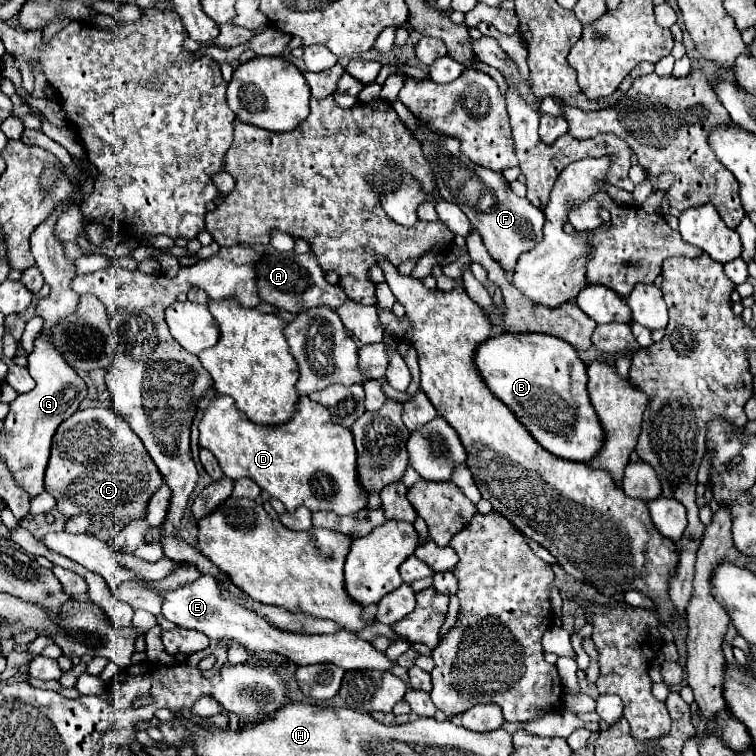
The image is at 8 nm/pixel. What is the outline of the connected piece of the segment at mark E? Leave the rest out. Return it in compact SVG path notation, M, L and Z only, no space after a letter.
M200 575L200 579L178 587L174 591L160 593L162 597L162 615L172 621L178 627L184 629L196 629L204 635L208 635L210 645L205 653L215 654L217 657L214 666L203 672L204 677L210 679L218 673L220 667L227 661L227 650L219 644L222 637L234 639L240 645L244 645L248 651L268 651L268 653L278 653L292 661L294 665L314 665L314 663L336 663L338 667L352 671L352 669L378 669L378 671L390 671L394 665L392 661L386 659L384 653L376 651L372 643L358 639L350 631L338 631L332 635L298 635L298 633L286 633L278 631L268 619L262 619L256 611L248 609L246 605L224 599L220 593L218 583L210 575Z

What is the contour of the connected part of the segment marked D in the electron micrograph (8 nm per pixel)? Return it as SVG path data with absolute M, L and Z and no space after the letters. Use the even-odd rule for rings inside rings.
M216 395L200 425L200 447L212 451L224 471L230 479L250 477L260 485L260 489L268 491L272 497L280 499L286 505L286 511L296 511L296 507L304 505L310 511L334 511L338 515L350 515L366 507L366 493L362 491L358 477L356 477L356 449L350 429L336 425L330 419L330 413L320 403L314 403L310 397L300 397L296 413L290 417L290 421L282 425L258 425L252 423L242 411L236 409L232 397Z

